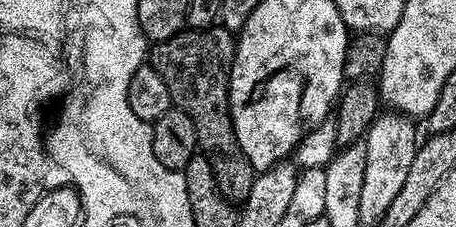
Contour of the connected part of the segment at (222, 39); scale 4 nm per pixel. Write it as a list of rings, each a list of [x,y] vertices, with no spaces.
[[[215,24],[207,30],[187,28],[168,40],[153,43],[148,54],[148,62],[156,68],[156,72],[160,72],[160,76],[164,76],[164,84],[168,84],[171,103],[188,114],[192,124],[196,124],[198,150],[208,160],[208,164],[212,164],[213,170],[219,170],[216,184],[224,186],[228,201],[241,204],[252,190],[256,171],[252,168],[248,156],[244,156],[244,148],[240,148],[240,140],[236,140],[234,121],[230,115],[230,66],[234,62],[236,38],[233,33],[230,35],[220,27],[221,25]]]

